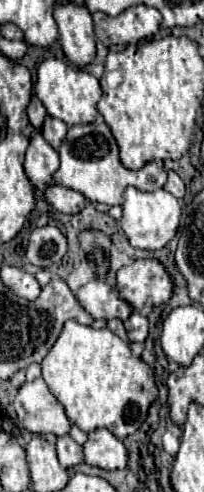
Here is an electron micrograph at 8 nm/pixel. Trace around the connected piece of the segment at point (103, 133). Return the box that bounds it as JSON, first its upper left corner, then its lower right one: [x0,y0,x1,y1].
[55,115,167,207]

